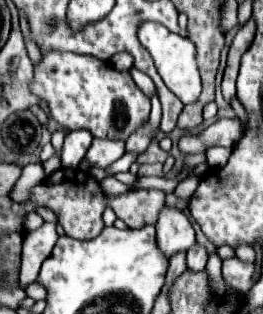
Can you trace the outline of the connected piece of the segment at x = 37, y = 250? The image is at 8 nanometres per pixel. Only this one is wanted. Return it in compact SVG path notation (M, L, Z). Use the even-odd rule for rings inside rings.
M46 222L42 228L26 234L24 248L22 248L22 266L20 266L20 286L22 288L36 282L38 270L40 270L44 258L50 256L56 240L58 240L56 224L50 224L50 222Z

